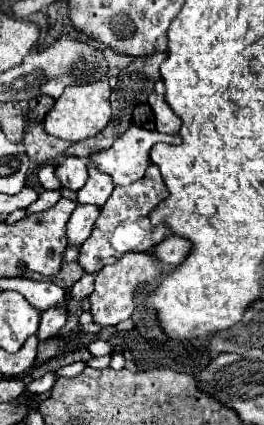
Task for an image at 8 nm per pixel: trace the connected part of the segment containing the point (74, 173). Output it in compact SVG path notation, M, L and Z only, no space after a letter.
M67 157L65 161L61 161L57 165L55 175L61 181L61 187L67 187L71 191L79 191L85 185L85 181L87 181L87 165L85 165L85 159Z

